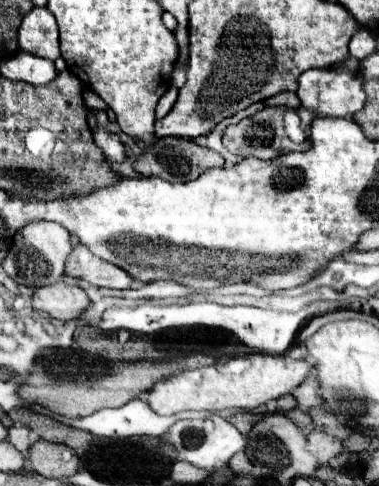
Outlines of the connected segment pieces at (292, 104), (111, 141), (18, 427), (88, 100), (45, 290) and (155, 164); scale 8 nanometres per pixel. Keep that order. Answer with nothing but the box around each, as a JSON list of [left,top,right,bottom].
[[266,92,300,108],[92,112,124,162],[8,424,32,454],[84,90,106,110],[32,282,90,320],[134,136,224,182]]

